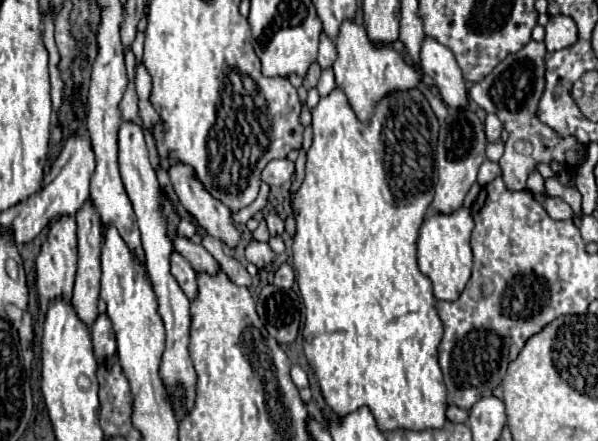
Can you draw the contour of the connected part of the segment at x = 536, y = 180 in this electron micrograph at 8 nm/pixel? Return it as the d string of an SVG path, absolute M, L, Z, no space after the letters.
M531 171L531 173L529 173L527 185L529 185L529 191L533 191L533 193L543 193L543 191L545 191L545 187L543 187L543 177L541 177L539 171Z

